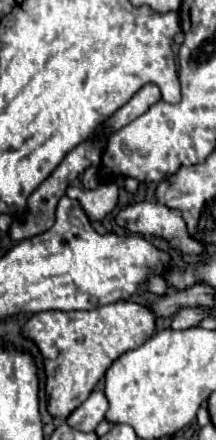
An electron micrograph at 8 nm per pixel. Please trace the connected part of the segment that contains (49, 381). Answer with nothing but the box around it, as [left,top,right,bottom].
[24,301,156,417]

